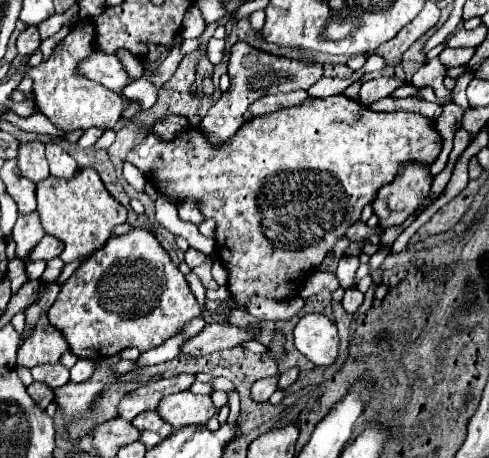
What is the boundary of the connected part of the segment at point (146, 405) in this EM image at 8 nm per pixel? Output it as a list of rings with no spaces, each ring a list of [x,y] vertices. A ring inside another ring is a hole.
[[[178,374],[178,376],[154,380],[154,382],[142,386],[142,388],[138,388],[122,398],[120,416],[124,420],[132,420],[134,416],[138,416],[144,410],[156,410],[164,396],[190,390],[192,384],[194,384],[192,374]]]

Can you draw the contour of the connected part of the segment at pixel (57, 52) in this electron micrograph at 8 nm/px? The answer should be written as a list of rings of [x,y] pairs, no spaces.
[[[78,20],[72,28],[72,32],[54,48],[52,56],[48,62],[42,62],[34,68],[28,68],[26,64],[22,64],[18,68],[18,72],[26,72],[26,76],[30,76],[34,80],[34,102],[36,108],[58,128],[72,132],[76,128],[88,130],[92,126],[102,126],[102,128],[114,128],[116,122],[120,120],[120,110],[122,110],[122,98],[100,86],[98,82],[80,78],[76,74],[76,66],[78,62],[82,62],[82,58],[88,58],[88,54],[94,52],[92,48],[94,42],[94,24],[90,20]]]

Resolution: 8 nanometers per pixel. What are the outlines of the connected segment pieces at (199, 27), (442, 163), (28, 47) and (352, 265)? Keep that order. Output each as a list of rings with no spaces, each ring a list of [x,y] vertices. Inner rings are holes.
[[[190,6],[188,8],[188,14],[184,16],[184,22],[182,22],[182,38],[198,38],[206,28],[206,22],[202,18],[202,12],[196,8],[196,6]]]
[[[454,103],[443,106],[442,114],[437,118],[435,127],[442,138],[442,150],[434,164],[430,166],[432,176],[438,175],[446,166],[453,149],[455,132],[461,127],[465,110]]]
[[[28,26],[28,28],[18,36],[16,46],[18,46],[18,52],[20,52],[22,56],[30,56],[30,54],[34,54],[34,52],[40,48],[40,42],[42,42],[42,38],[40,38],[40,34],[38,34],[38,28]]]
[[[342,256],[342,258],[340,258],[336,276],[338,276],[338,282],[340,282],[340,286],[342,286],[344,290],[348,290],[348,288],[354,288],[354,286],[356,286],[354,276],[356,276],[358,266],[360,266],[360,262],[358,262],[358,258],[356,258],[356,256]]]

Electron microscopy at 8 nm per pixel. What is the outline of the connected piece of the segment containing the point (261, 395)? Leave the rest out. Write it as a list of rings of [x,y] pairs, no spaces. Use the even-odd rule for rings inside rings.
[[[278,376],[257,380],[251,388],[251,398],[256,402],[265,402],[277,389]]]

